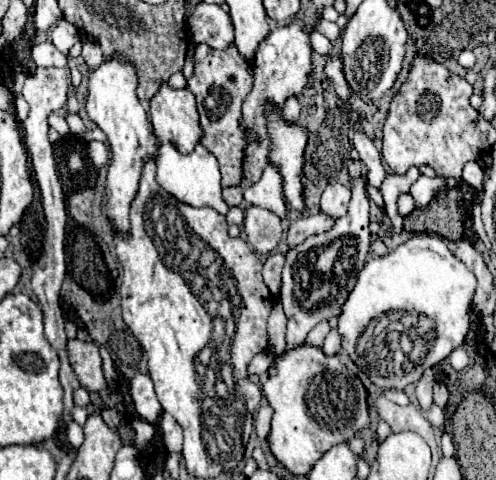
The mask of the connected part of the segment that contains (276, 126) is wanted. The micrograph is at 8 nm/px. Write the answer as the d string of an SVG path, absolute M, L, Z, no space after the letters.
M268 110L268 128L272 138L270 162L278 162L282 166L284 178L284 198L290 200L294 210L304 210L302 196L302 166L304 166L304 148L306 148L306 132L298 124L286 124L284 118Z

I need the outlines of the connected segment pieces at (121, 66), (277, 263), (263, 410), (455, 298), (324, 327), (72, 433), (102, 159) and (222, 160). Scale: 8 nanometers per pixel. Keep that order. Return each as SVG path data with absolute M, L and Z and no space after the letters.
M116 52L110 58L104 58L104 62L96 70L86 72L86 88L88 88L86 112L90 120L94 120L98 128L108 136L108 144L112 150L112 158L108 164L104 214L110 218L110 222L116 224L118 230L128 232L130 230L128 208L138 192L142 160L146 156L156 158L158 152L158 140L154 136L154 128L136 96L136 88L138 88L136 66Z
M270 254L264 262L264 282L268 286L268 290L272 292L272 296L280 294L280 272L284 266L284 256L282 254Z
M262 400L260 410L254 414L254 428L258 438L266 438L270 432L270 420L272 420L272 408L268 406L266 400Z
M416 234L408 242L400 244L386 256L372 258L364 270L358 274L358 282L350 292L342 314L338 316L338 332L342 336L342 348L348 352L352 362L368 374L368 378L380 388L394 388L394 376L384 376L384 370L372 360L362 360L356 354L356 344L360 334L366 330L372 318L390 312L390 310L406 310L406 312L424 312L428 318L436 320L438 336L436 336L436 350L426 354L422 360L422 368L430 368L442 362L454 348L458 348L466 332L470 328L470 304L476 290L476 276L466 268L466 264L456 258L442 236L436 234Z
M320 322L316 328L312 328L312 330L308 332L308 336L306 336L306 342L304 342L304 344L312 344L312 346L318 346L318 348L320 348L328 332L330 332L328 322Z
M70 422L68 428L66 428L66 436L68 436L68 442L72 448L78 448L84 440L84 434L82 434L82 428L76 424L76 422Z
M90 142L88 156L90 156L90 160L92 160L92 164L96 168L102 168L102 166L106 166L106 162L110 158L110 152L108 152L108 148L106 148L104 142Z
M198 44L188 90L196 96L200 124L204 130L202 146L216 156L222 172L222 186L236 186L242 178L244 146L248 144L248 136L240 130L240 106L244 96L252 90L252 66L238 54L236 46L230 46L228 50L212 50L208 44Z

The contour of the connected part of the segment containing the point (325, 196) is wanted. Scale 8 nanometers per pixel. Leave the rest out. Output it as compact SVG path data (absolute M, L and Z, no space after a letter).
M330 184L320 196L320 210L330 218L340 218L347 213L350 201L350 188L342 184Z

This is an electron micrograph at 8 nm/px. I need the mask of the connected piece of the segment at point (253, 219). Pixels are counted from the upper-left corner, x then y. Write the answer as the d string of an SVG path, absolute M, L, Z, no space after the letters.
M248 206L244 218L244 230L248 236L248 244L262 256L270 254L282 234L282 220L262 206Z

